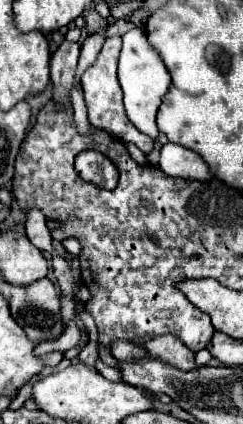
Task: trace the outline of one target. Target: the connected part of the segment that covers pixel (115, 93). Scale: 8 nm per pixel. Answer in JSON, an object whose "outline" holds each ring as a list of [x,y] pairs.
{"outline":[[[108,37],[98,59],[94,61],[92,67],[86,69],[86,73],[82,75],[82,89],[84,89],[84,97],[86,97],[86,107],[88,107],[88,119],[90,125],[104,129],[106,133],[114,135],[116,139],[124,141],[124,143],[134,143],[142,153],[150,153],[154,141],[148,135],[142,135],[126,117],[124,113],[124,105],[122,105],[122,89],[116,77],[116,63],[118,63],[118,51],[120,51],[120,37]]]}

